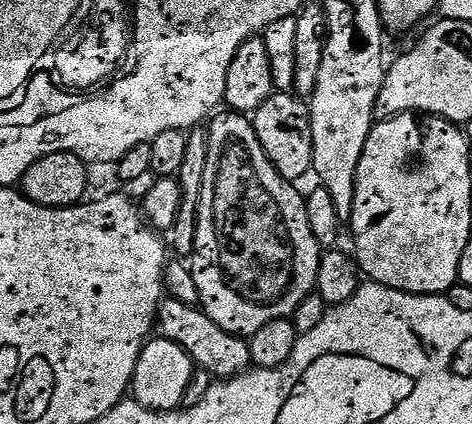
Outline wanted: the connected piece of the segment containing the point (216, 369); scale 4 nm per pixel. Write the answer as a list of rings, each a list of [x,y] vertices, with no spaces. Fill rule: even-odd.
[[[166,297],[159,311],[159,334],[179,343],[189,353],[194,367],[212,374],[214,379],[233,378],[250,369],[248,341],[236,338],[231,332],[223,332],[223,328],[219,328],[219,324],[215,324],[215,320],[208,318],[204,310],[197,306]]]

